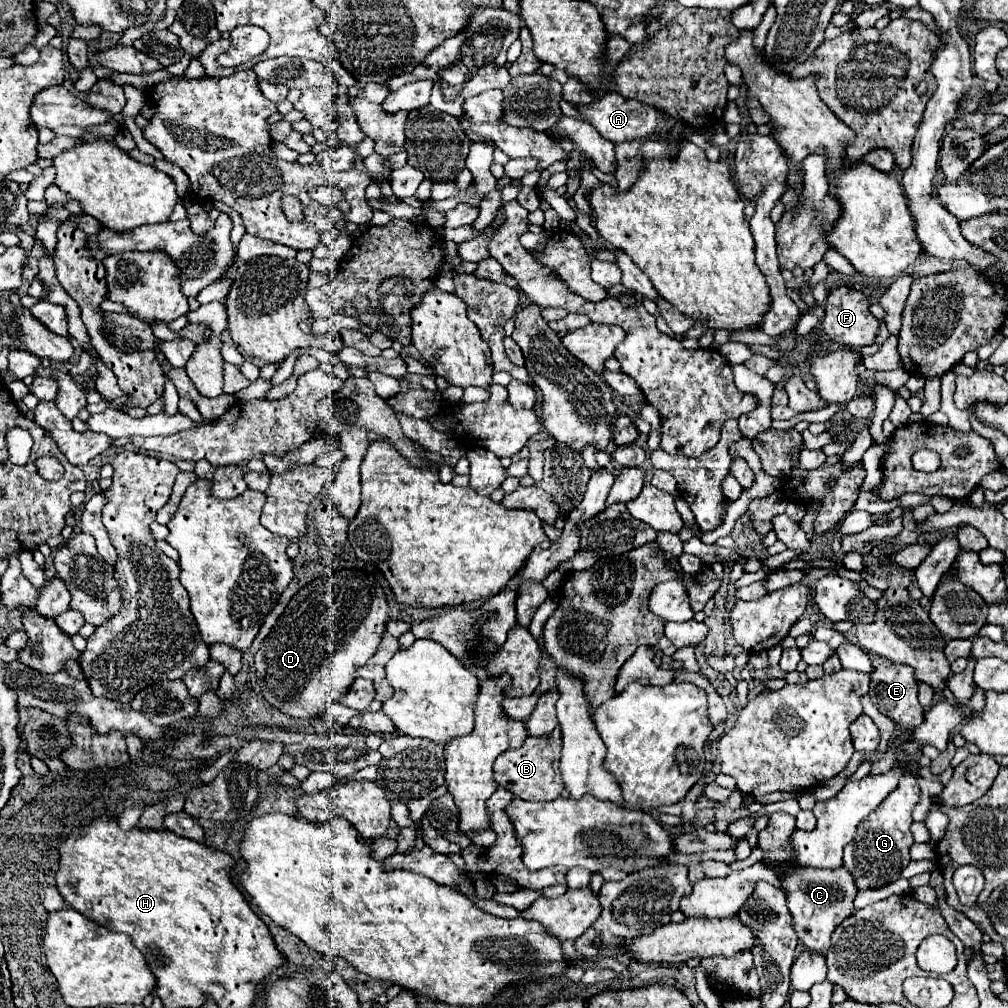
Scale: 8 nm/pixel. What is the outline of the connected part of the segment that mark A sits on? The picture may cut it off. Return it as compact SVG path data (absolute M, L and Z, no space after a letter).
M606 93L604 97L596 99L590 107L580 107L578 111L596 127L596 131L604 139L608 139L612 143L622 143L622 141L632 141L632 139L644 139L644 137L648 137L650 133L654 133L662 125L658 109L654 109L654 107L650 107L646 103L634 101L634 99L624 99L618 93Z

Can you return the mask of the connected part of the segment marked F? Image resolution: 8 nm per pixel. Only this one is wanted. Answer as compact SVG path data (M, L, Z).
M836 287L836 289L830 289L826 303L828 305L824 307L824 321L820 323L824 335L828 335L832 341L852 347L852 349L860 349L864 345L874 343L880 323L870 313L870 301L864 293L850 289L850 287Z

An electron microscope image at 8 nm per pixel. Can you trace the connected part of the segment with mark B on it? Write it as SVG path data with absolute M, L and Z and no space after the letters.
M556 727L550 735L542 737L528 737L520 749L510 749L498 757L494 763L494 779L500 787L510 789L516 797L526 801L554 801L560 797L564 783L558 773L560 763L560 749L562 749L562 735L560 727Z

